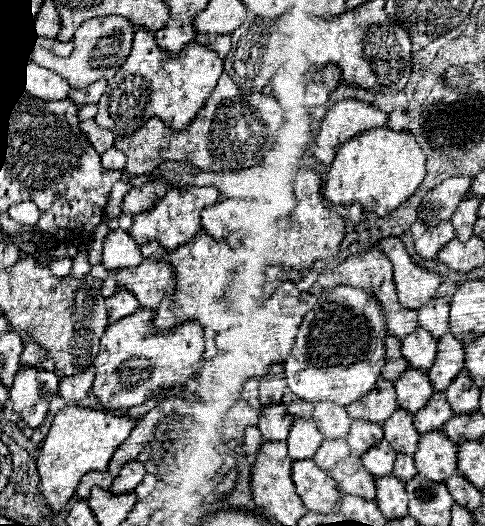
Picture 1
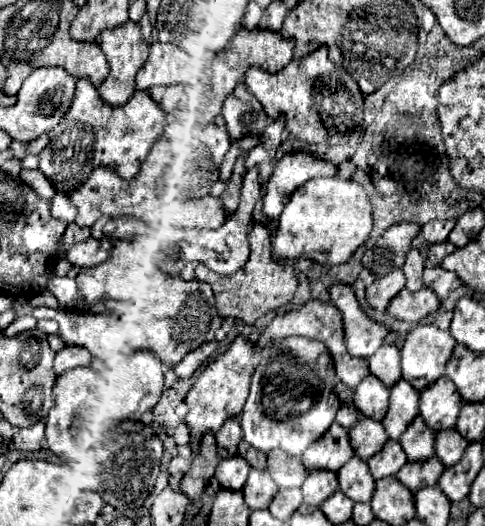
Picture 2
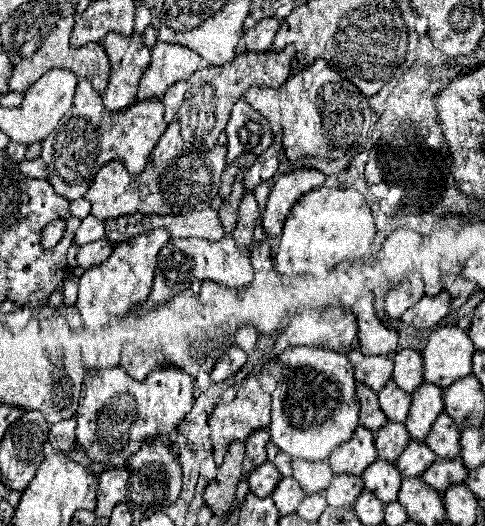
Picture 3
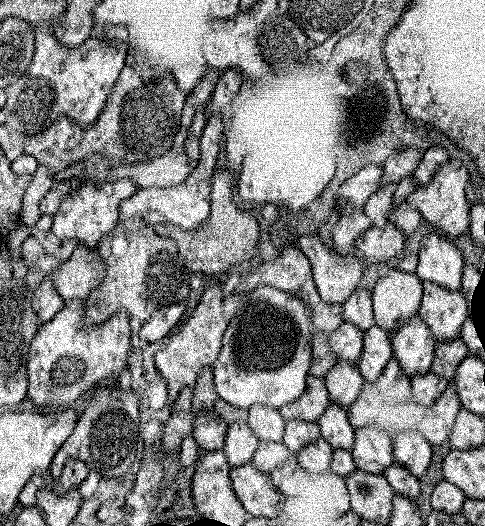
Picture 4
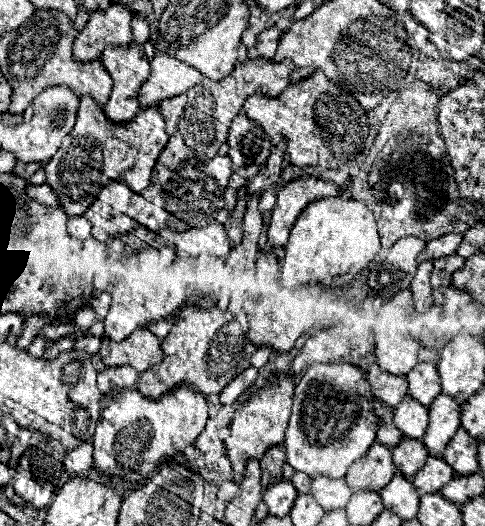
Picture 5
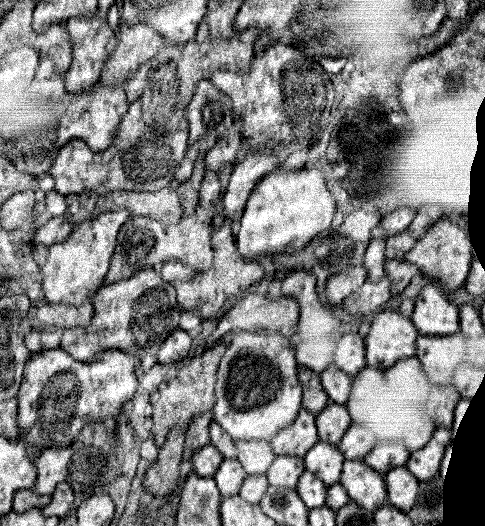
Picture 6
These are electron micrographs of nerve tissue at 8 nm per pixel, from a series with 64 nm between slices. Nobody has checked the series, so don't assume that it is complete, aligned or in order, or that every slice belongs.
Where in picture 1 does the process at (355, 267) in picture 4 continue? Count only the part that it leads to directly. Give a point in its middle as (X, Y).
(415, 287)

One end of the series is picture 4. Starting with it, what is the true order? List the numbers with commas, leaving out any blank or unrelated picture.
4, 1, 2, 5, 3, 6

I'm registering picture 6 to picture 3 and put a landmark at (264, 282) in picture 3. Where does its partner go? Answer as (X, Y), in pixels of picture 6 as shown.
(224, 256)

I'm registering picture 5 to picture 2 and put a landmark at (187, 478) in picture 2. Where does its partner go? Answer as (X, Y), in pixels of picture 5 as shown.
(233, 504)

